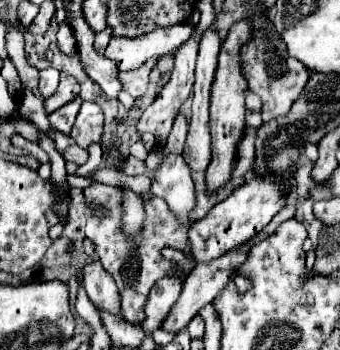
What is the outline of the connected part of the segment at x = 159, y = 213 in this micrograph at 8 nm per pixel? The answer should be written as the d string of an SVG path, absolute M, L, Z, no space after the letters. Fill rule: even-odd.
M93 183L87 189L83 189L83 195L85 203L87 203L85 236L95 243L95 253L97 253L103 269L115 279L115 283L119 287L121 309L123 309L125 321L141 323L145 319L143 305L147 301L151 287L155 285L157 279L169 275L175 269L175 263L165 261L159 251L163 247L175 247L175 249L185 247L187 245L187 227L177 223L175 215L169 211L165 201L161 201L159 197L153 199L149 195L143 195L147 215L155 217L155 219L145 221L143 233L139 235L139 239L125 239L125 235L121 233L121 223L119 223L119 219L121 219L119 189L101 183ZM95 207L99 207L99 213L95 213Z

